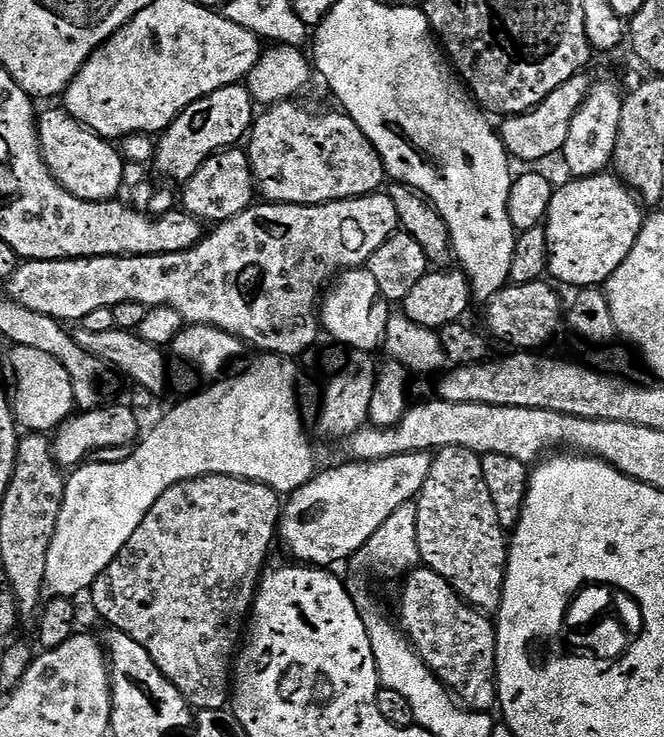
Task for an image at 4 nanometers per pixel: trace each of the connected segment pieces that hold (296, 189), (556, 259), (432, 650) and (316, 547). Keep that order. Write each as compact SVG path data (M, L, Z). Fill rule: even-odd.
M285 102L283 104L273 104L265 107L264 112L255 117L254 123L250 129L250 135L246 140L246 151L248 161L252 167L254 183L258 189L259 195L265 201L274 204L329 204L335 200L353 200L359 196L371 196L373 192L381 191L385 187L386 173L384 171L384 163L378 154L378 150L374 150L372 143L366 138L366 134L362 134L362 130L358 130L356 123L349 116L344 115L343 111L336 112L304 112L304 108L300 102Z
M615 175L582 176L569 181L553 191L548 218L542 225L548 241L547 271L553 281L573 284L576 290L600 286L630 254L645 213L640 201Z
M413 568L403 577L404 589L400 592L400 620L402 629L412 647L424 659L426 667L437 676L445 688L456 697L465 709L491 713L497 707L496 698L496 626L480 609L467 604L462 597L431 568Z
M407 452L381 460L352 460L348 464L340 464L337 468L317 471L312 479L306 481L298 491L287 497L282 508L279 539L284 539L293 561L304 566L332 566L339 560L355 557L365 542L398 510L403 503L410 503L419 497L422 486L426 486L426 478L430 478L432 452Z

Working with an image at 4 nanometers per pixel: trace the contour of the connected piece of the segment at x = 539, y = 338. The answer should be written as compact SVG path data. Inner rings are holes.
M541 278L526 285L509 283L508 287L494 294L494 298L483 305L483 327L487 335L493 341L509 344L507 347L512 350L543 349L543 344L562 328L562 300L560 304L560 296L551 286L547 279Z

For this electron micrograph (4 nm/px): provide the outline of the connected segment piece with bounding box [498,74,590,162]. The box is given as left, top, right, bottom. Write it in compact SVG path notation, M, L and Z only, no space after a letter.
M578 74L574 78L562 82L562 86L558 86L558 90L554 90L554 94L547 96L531 112L507 117L501 123L504 125L499 125L498 131L500 141L504 143L509 157L513 161L519 162L519 160L544 160L547 156L554 155L555 152L556 155L563 153L566 134L570 134L570 122L584 104L589 87L590 80L587 80L584 74Z

